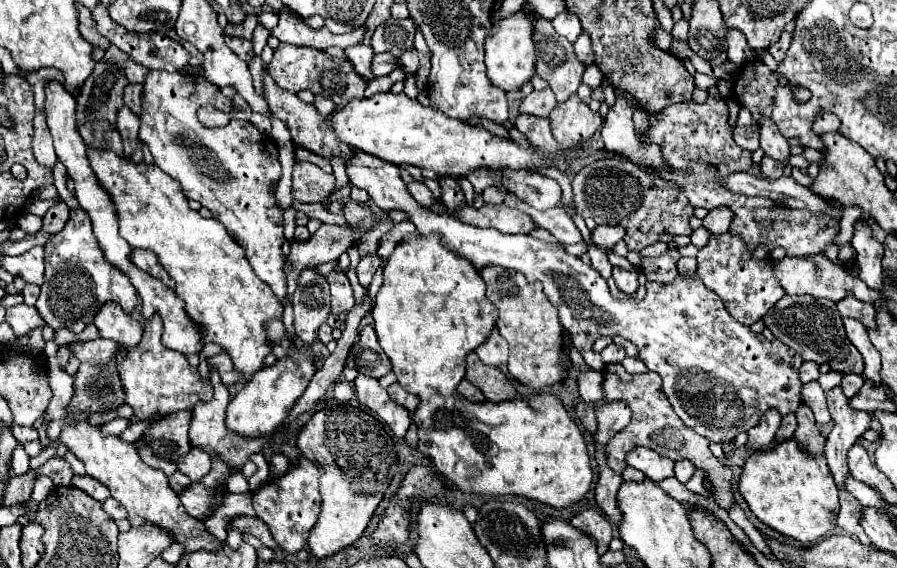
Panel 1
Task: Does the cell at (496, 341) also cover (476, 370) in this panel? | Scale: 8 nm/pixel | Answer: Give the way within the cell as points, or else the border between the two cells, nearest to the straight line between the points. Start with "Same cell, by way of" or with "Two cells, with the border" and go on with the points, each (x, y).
Two cells, with the border (475, 352), (479, 356), (479, 359), (481, 359), (481, 361), (485, 365), (499, 367)

